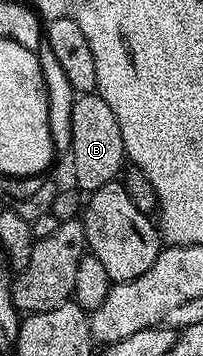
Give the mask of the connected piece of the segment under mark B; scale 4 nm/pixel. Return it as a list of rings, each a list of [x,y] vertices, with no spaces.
[[[97,94],[79,95],[72,106],[71,118],[72,136],[68,158],[74,167],[73,183],[86,194],[100,190],[100,186],[105,184],[115,183],[127,158],[120,122],[116,122],[116,114],[112,114],[108,102],[104,102],[104,98]]]

